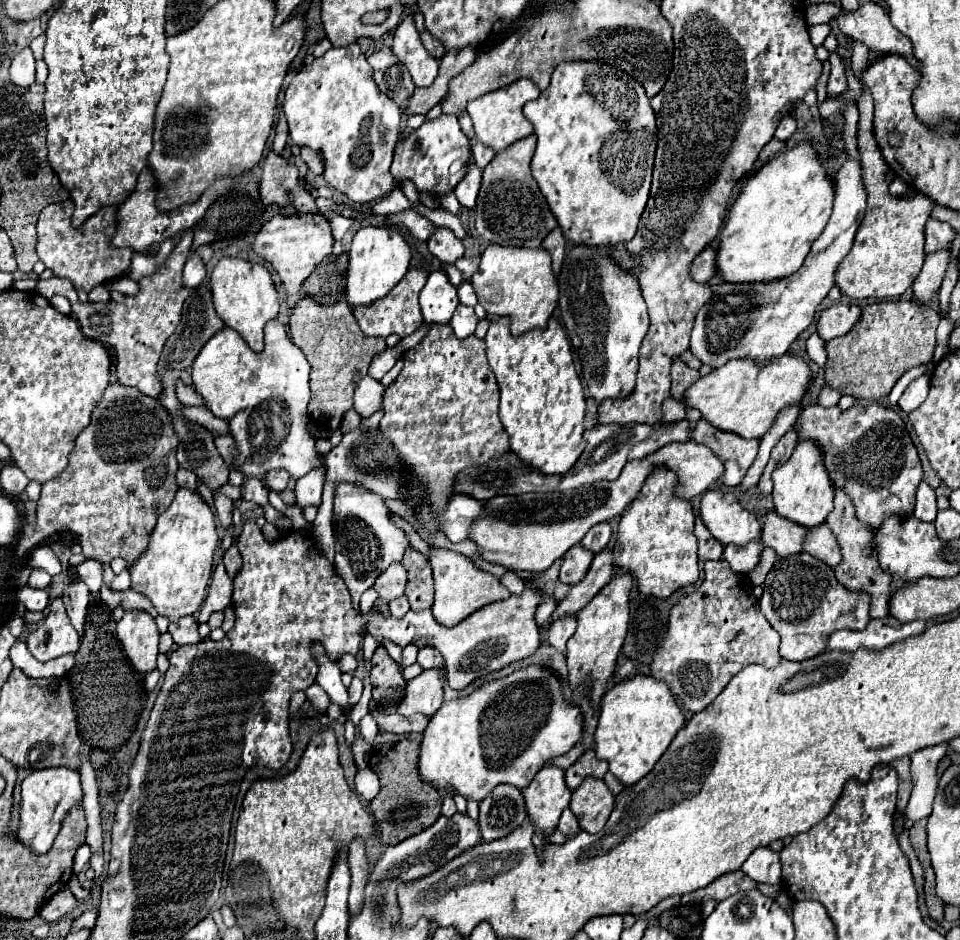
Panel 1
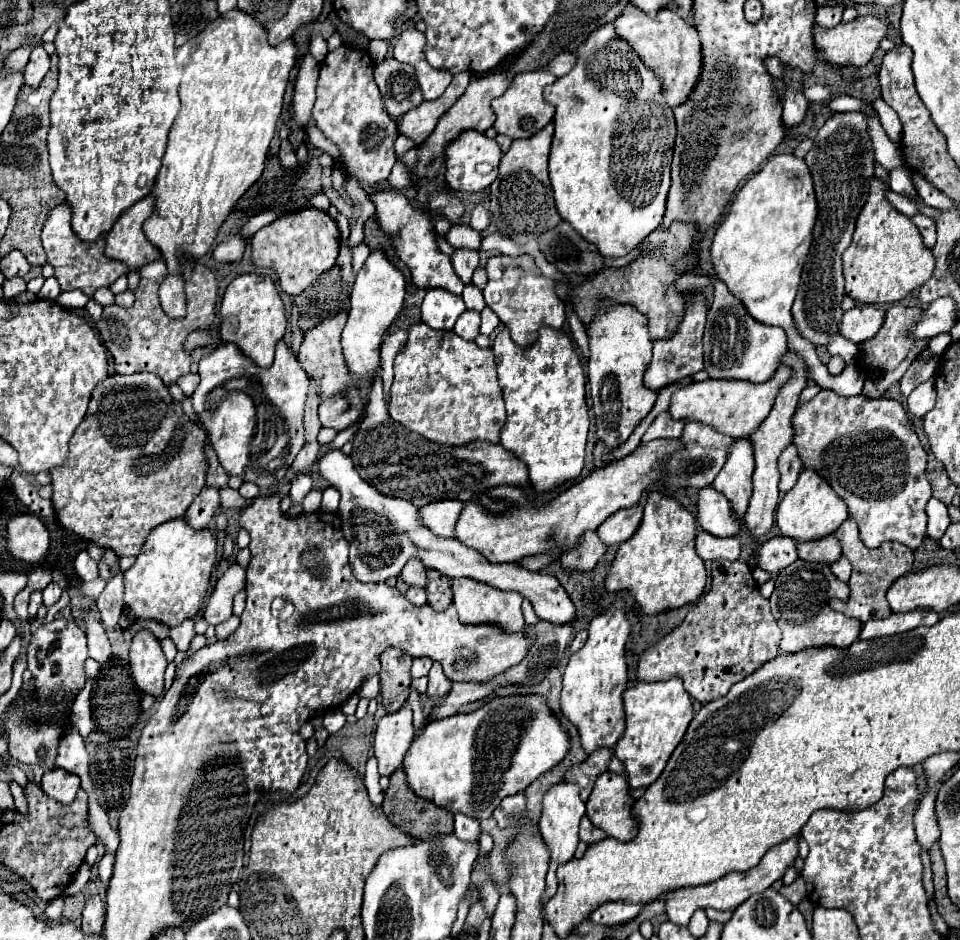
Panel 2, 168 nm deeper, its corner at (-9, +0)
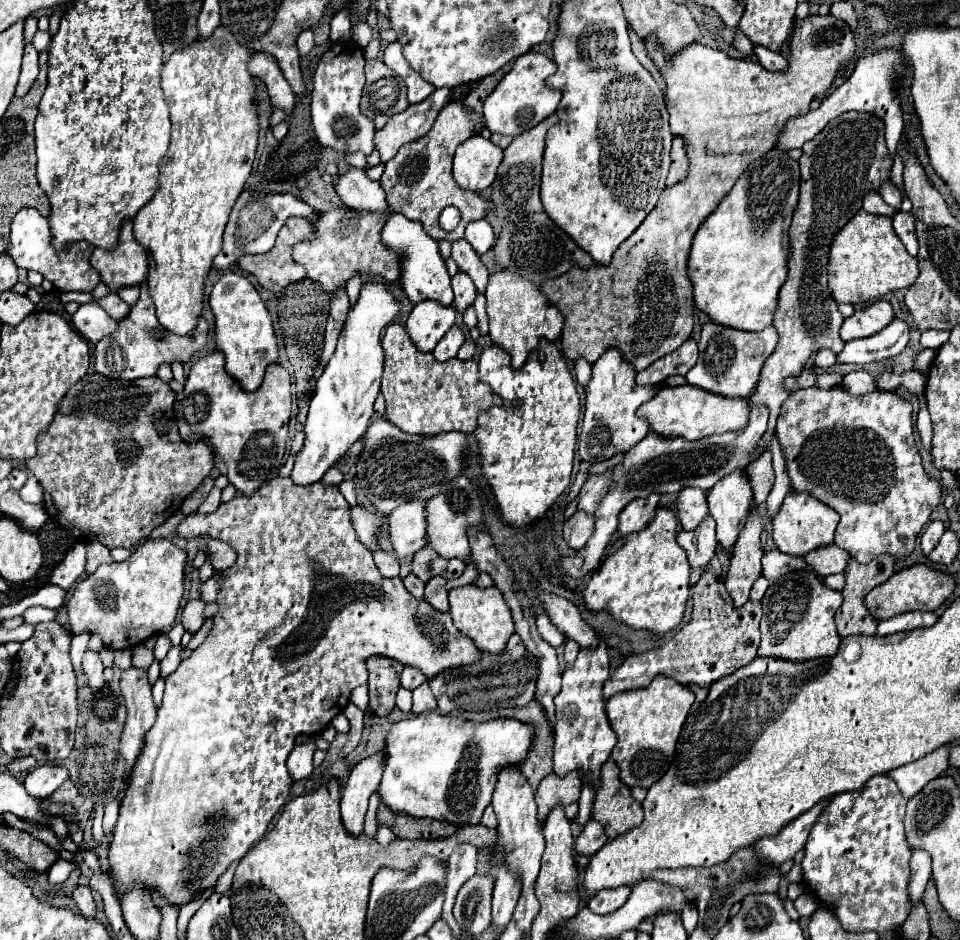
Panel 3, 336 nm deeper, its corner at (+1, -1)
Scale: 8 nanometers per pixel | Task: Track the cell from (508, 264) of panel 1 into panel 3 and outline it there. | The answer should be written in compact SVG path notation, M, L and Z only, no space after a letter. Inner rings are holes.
M508 270L494 272L490 274L484 296L486 296L486 312L490 320L492 344L498 344L502 350L510 354L512 368L520 368L530 356L530 352L538 348L542 338L550 342L560 338L564 324L562 312L558 312L558 308L554 308L554 304L550 304L546 296L542 296L538 286L528 282L526 278Z

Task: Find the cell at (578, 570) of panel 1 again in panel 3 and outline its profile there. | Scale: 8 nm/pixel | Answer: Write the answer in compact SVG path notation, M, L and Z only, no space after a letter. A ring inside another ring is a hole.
M576 512L564 522L564 538L570 548L580 550L594 530L594 518L586 516L586 512Z

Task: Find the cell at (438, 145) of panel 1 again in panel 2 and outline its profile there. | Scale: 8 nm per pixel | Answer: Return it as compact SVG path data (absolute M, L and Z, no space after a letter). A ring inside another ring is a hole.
M462 131L456 139L446 143L444 155L446 155L444 179L450 189L454 189L454 191L482 191L496 179L502 151L500 151L498 143L494 139L488 139L484 133Z

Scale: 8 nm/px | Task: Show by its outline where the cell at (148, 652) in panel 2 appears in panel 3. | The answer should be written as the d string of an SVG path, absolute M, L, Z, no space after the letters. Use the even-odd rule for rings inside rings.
M130 668L122 672L120 688L128 712L120 738L120 754L124 758L122 778L126 784L126 776L130 776L130 768L134 768L134 760L138 760L138 752L142 750L142 740L154 726L156 706L152 702L152 688L148 684L146 670Z

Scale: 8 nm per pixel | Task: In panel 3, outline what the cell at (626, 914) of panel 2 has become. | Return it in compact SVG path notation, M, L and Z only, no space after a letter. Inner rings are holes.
M612 888L612 890L602 890L596 892L592 896L592 900L588 902L588 908L594 914L610 914L614 910L618 910L630 896L632 888Z

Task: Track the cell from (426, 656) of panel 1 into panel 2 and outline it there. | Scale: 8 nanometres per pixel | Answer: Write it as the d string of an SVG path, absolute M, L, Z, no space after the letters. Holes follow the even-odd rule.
M432 663L432 669L430 669L430 673L428 673L428 679L430 679L430 683L428 683L428 695L430 697L442 697L444 693L448 693L450 691L450 687L452 687L452 681L444 675L444 671L442 671L442 667L440 667L440 663Z

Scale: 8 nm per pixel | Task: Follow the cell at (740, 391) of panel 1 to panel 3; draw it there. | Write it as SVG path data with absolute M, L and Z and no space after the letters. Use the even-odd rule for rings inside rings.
M664 386L650 402L642 404L638 410L638 416L648 420L652 432L660 434L662 438L686 438L686 440L700 440L712 434L724 434L730 430L740 430L748 424L748 402L744 398L724 398L718 394L710 394L706 390L700 390L696 386Z

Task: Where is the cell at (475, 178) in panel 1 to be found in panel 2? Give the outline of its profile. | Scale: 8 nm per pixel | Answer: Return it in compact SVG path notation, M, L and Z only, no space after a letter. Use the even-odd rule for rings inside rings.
M476 203L474 209L472 209L472 215L470 215L470 227L476 229L476 231L482 231L490 225L490 217L488 217L488 211L484 207L484 203Z

